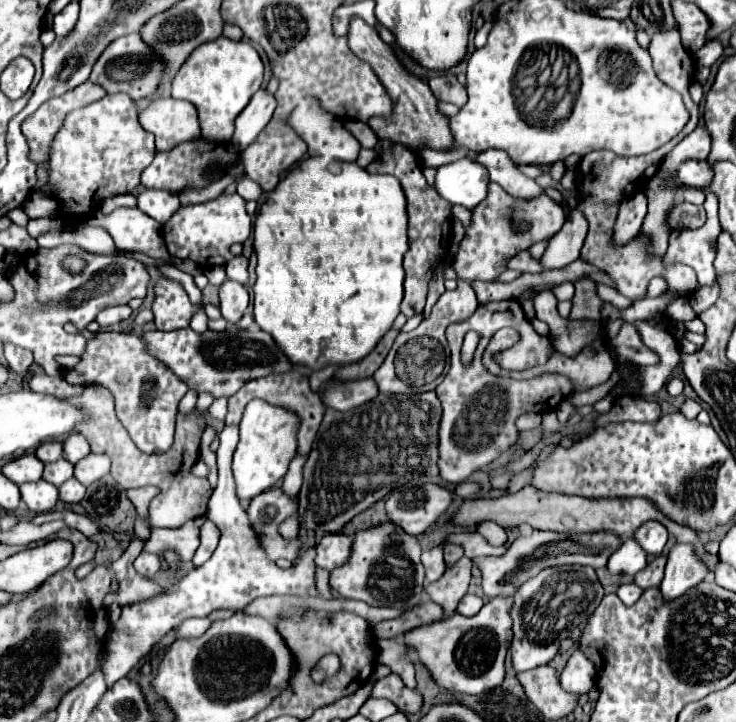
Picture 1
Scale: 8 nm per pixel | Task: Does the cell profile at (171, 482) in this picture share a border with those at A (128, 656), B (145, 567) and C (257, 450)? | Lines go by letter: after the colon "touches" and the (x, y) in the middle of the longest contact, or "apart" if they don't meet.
A: touches (208, 502)
B: apart
C: apart

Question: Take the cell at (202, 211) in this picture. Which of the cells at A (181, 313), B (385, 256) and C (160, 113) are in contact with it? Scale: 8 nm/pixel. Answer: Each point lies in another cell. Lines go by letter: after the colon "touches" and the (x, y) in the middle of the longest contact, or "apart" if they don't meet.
A: apart
B: touches (252, 227)
C: apart

